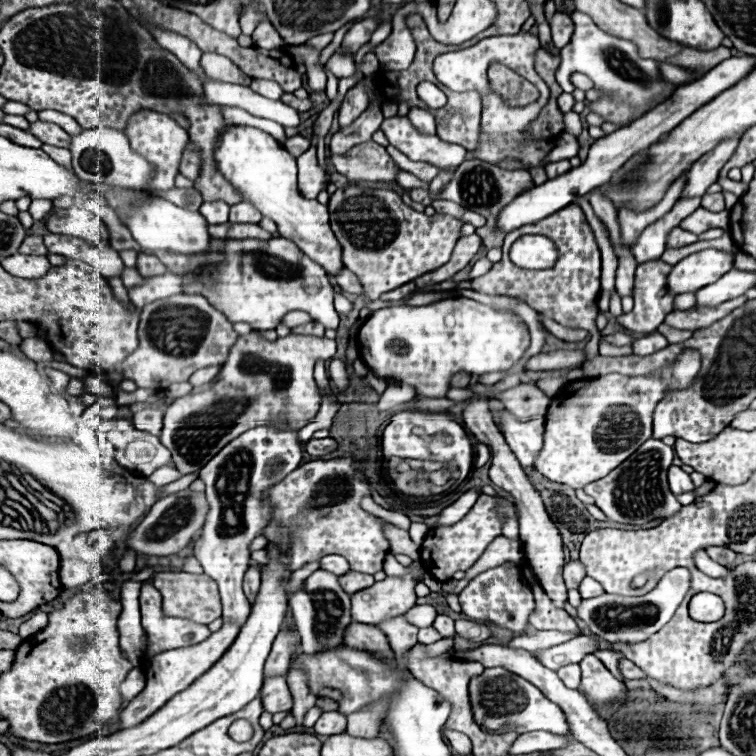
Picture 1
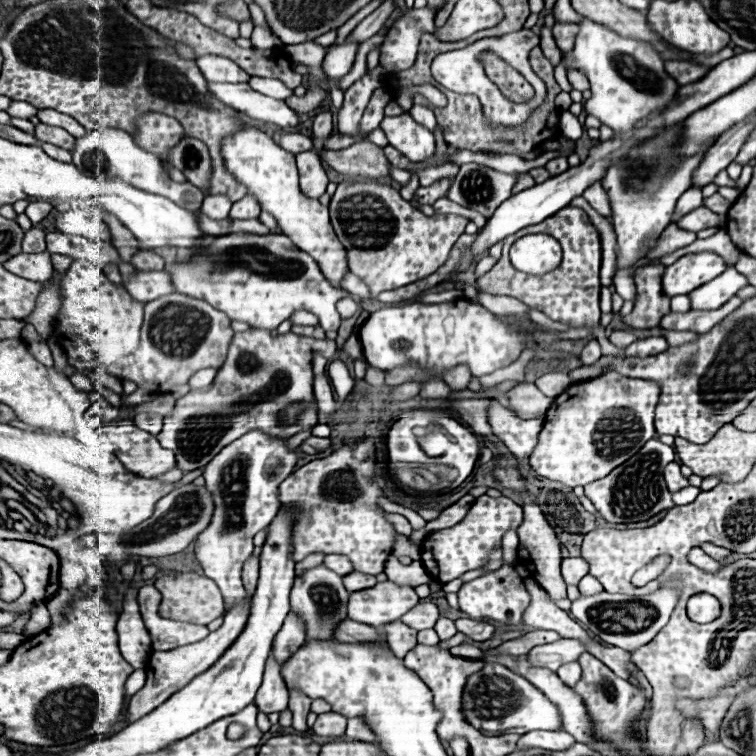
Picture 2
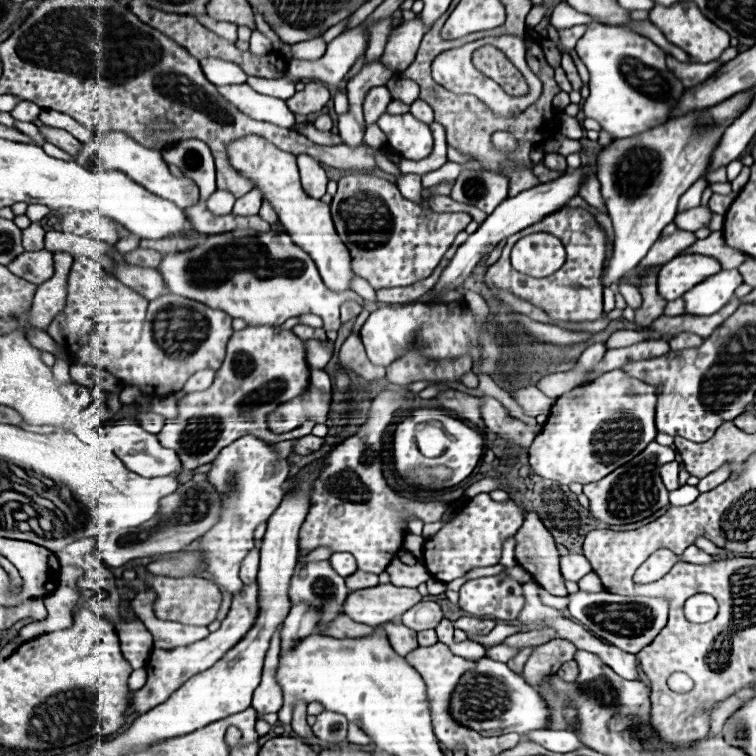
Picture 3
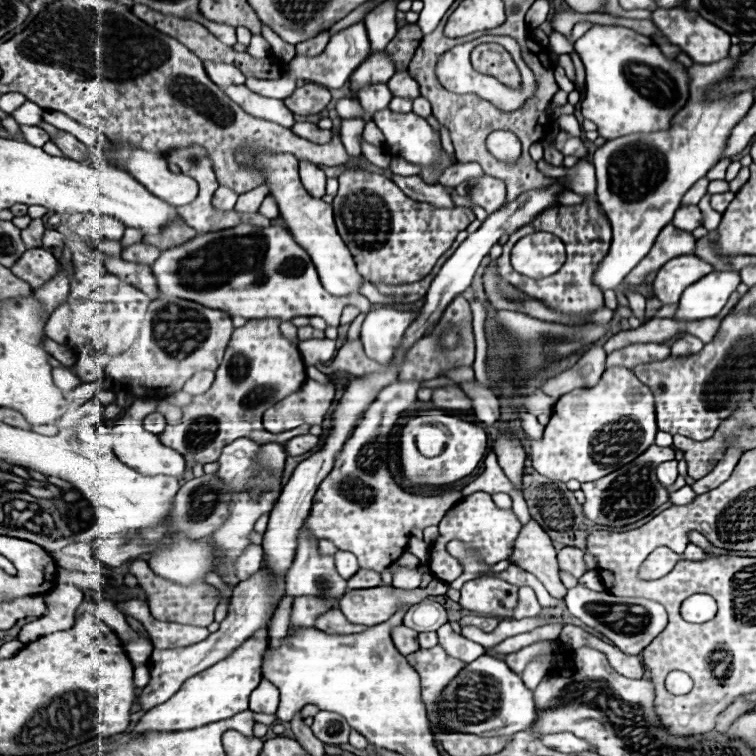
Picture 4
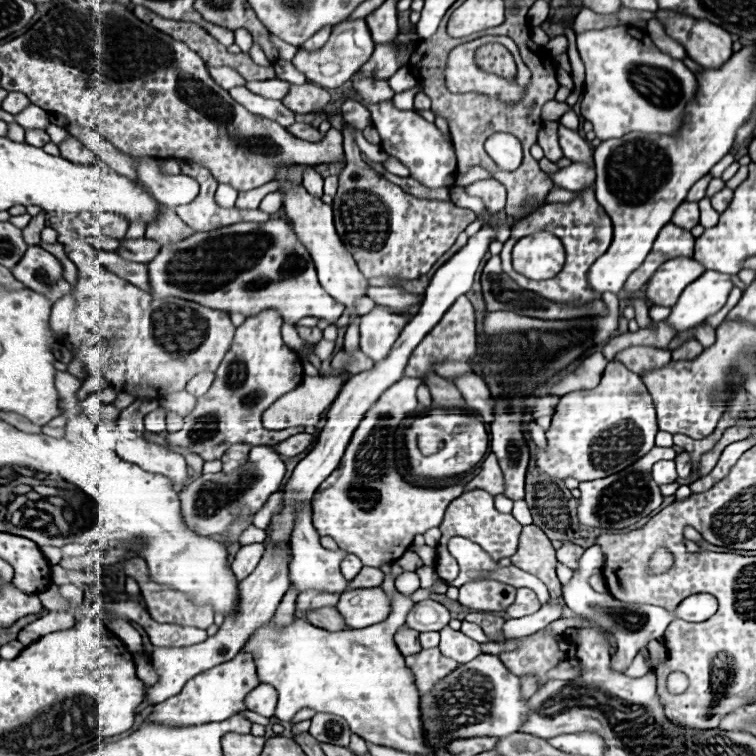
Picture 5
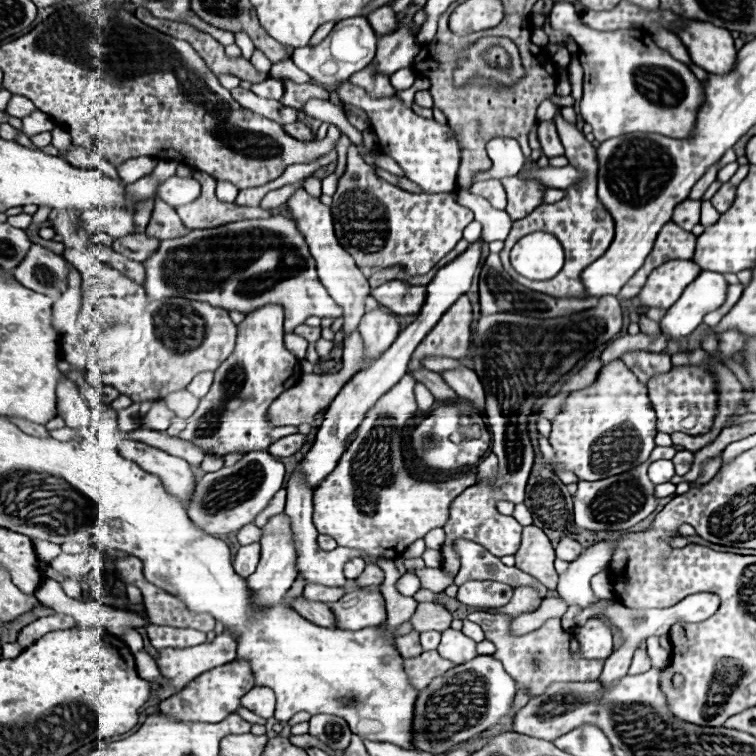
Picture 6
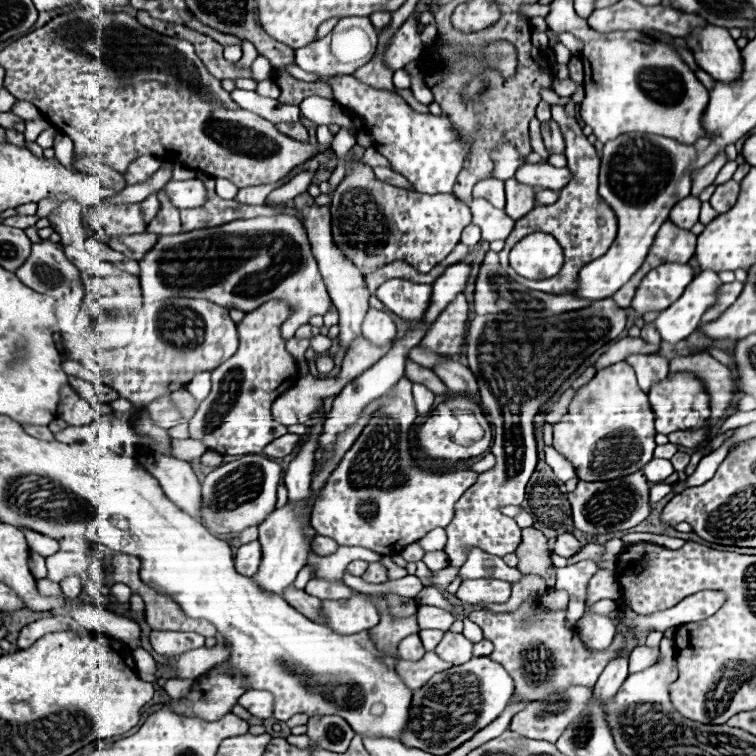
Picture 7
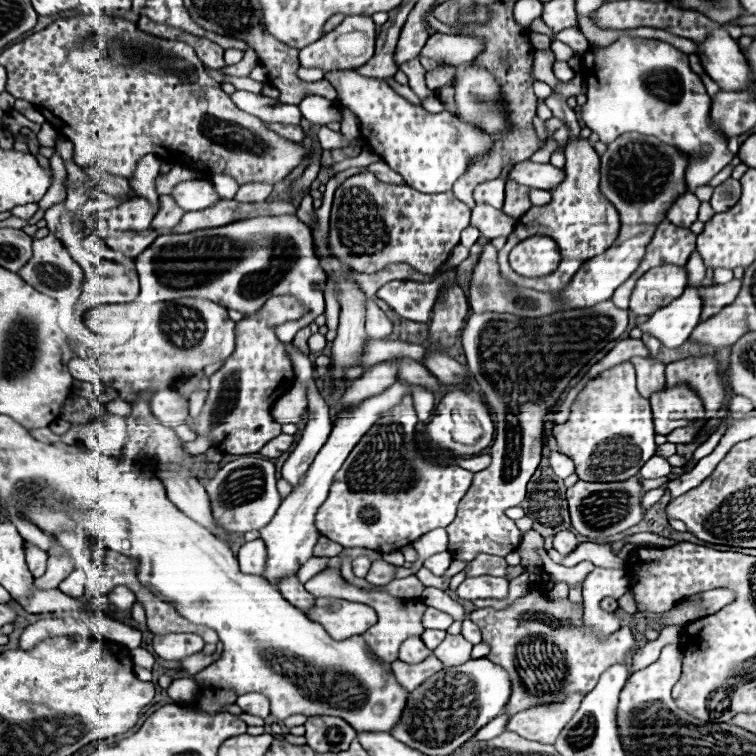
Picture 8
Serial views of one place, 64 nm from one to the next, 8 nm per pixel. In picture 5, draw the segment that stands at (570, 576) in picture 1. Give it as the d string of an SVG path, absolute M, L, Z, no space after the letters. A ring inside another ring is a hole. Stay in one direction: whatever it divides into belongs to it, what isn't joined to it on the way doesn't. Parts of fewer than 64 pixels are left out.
M564 544L564 546L556 552L556 558L558 558L560 564L564 564L564 566L576 570L582 552L584 552L582 546L576 546L576 544Z

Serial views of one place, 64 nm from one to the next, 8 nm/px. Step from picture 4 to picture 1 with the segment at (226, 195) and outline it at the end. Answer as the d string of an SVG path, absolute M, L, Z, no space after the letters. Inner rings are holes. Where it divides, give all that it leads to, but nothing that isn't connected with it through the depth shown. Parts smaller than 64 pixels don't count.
M222 200L212 202L212 208L208 208L208 224L224 224L228 222L228 204Z

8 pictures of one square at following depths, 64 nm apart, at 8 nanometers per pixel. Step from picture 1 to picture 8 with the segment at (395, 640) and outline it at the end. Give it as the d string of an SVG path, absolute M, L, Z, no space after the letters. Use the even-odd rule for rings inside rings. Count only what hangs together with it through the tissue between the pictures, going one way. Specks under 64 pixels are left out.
M412 636L412 638L404 640L404 644L400 646L400 660L408 662L408 664L418 664L428 654L430 654L430 650L424 648L424 642L420 640L420 636Z

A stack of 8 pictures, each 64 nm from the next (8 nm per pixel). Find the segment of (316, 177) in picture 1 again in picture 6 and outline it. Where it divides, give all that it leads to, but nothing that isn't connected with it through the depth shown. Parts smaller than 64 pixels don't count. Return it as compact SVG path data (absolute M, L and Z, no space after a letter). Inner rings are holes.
M308 176L306 182L304 182L304 190L314 196L314 198L320 198L322 196L322 184L320 184L320 178L316 176Z

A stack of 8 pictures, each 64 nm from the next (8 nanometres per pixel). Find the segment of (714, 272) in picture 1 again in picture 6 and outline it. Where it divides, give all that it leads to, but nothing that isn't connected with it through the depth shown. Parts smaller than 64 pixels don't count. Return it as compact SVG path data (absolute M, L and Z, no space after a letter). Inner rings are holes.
M670 260L656 268L638 294L640 308L670 308L702 268L692 260Z

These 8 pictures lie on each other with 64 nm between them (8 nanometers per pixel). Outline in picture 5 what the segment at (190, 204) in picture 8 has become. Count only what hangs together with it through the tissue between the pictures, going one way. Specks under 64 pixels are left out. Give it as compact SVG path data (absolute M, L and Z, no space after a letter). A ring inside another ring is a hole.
M132 156L138 170L138 182L164 206L176 208L192 202L198 196L198 182L184 174L162 172L164 160L152 156Z

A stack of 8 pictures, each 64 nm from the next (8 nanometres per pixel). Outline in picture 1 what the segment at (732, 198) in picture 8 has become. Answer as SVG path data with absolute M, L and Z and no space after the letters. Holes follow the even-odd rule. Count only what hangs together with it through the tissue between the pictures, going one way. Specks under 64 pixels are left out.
M722 192L704 194L702 196L702 208L710 210L710 212L722 212L724 210L724 196L722 196Z

